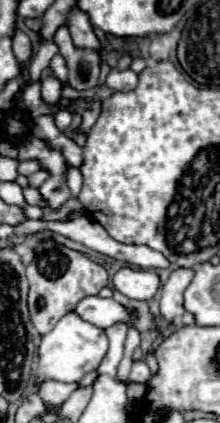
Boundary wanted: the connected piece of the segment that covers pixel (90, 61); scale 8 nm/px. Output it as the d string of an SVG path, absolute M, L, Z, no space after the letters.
M59 28L53 36L53 42L59 46L59 54L67 58L69 68L69 86L75 90L85 90L97 86L101 56L93 50L79 50L71 42L67 28Z

